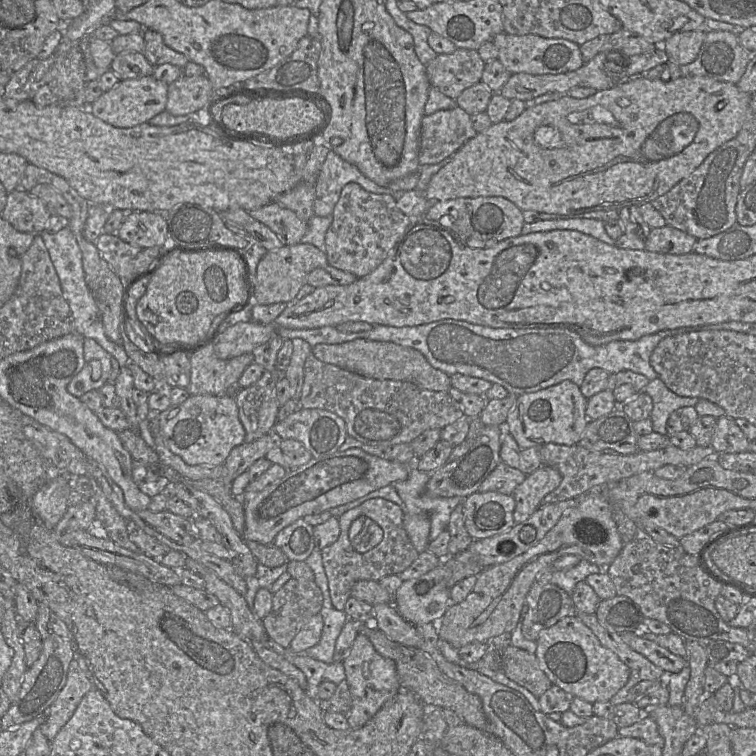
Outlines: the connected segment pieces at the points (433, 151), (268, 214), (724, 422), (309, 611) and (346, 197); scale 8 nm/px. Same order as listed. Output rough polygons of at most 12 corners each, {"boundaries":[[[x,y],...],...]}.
{"boundaries":[[[459,106],[424,115],[419,164],[451,157],[476,134]],[[276,202],[248,212],[285,245],[301,243],[307,222]],[[719,417],[711,447],[715,454],[749,451],[736,421]],[[291,578],[273,594],[262,624],[288,649],[320,613],[316,582]],[[349,182],[328,264],[366,276],[410,224],[392,195]]]}

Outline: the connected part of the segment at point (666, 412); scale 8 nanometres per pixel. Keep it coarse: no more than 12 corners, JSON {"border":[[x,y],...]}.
{"border":[[659,377],[644,392],[653,401],[653,431],[667,434],[672,412],[695,407],[696,397],[677,395]]}

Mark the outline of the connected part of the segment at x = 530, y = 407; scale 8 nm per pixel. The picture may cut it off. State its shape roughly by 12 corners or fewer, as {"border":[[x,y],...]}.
{"border":[[570,380],[516,398],[521,448],[577,444],[588,399]]}

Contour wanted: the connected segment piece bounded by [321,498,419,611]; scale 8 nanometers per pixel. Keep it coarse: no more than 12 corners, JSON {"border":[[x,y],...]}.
{"border":[[366,500],[321,550],[332,604],[399,575],[419,553],[403,509]]}

